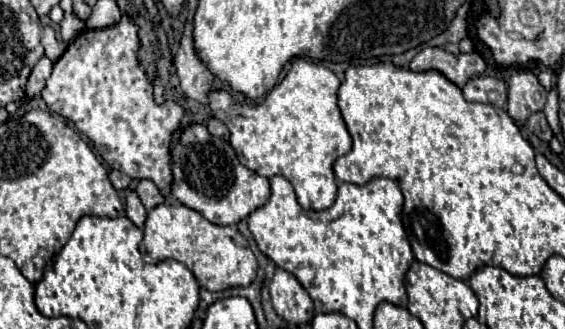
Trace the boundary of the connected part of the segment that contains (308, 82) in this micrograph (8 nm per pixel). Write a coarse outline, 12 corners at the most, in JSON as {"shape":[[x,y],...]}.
{"shape":[[293,60],[259,102],[211,90],[239,162],[335,202],[351,150],[339,78]]}

